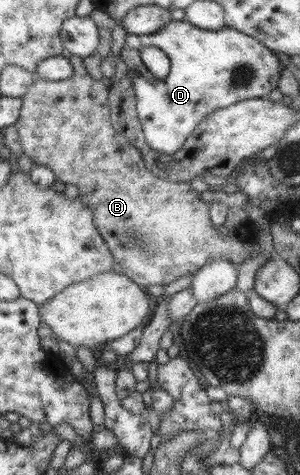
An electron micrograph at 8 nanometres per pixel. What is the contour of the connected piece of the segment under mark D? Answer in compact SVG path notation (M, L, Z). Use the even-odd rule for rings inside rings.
M185 20L169 21L161 30L153 34L126 33L124 44L120 50L120 58L126 67L134 73L133 84L136 99L136 114L146 144L156 152L173 153L185 143L195 126L213 110L230 106L235 102L249 98L265 98L276 88L278 76L282 69L277 56L257 39L243 34L233 28L223 27L221 30L203 30ZM146 46L154 46L162 50L169 59L170 73L163 79L154 78L143 64L139 50Z

